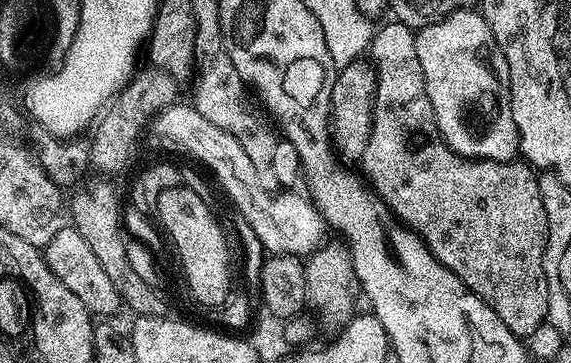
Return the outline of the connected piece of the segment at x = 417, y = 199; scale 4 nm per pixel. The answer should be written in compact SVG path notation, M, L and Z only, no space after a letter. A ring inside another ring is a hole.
M399 22L384 24L375 29L370 45L370 63L376 69L376 97L372 107L372 129L370 130L370 142L366 142L366 150L362 161L362 176L370 185L373 192L383 200L388 211L393 213L395 219L405 228L412 229L442 266L446 266L455 276L463 282L470 291L478 294L510 331L518 337L532 336L541 327L545 327L548 319L548 283L546 282L546 270L542 266L542 258L546 254L546 210L542 207L542 190L537 173L527 163L519 159L514 160L476 160L471 156L463 156L453 150L446 141L444 135L438 130L438 122L434 118L434 106L430 106L430 98L426 94L426 82L422 74L422 62L418 62L418 50L416 49L416 32Z

